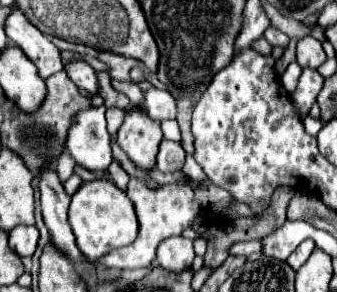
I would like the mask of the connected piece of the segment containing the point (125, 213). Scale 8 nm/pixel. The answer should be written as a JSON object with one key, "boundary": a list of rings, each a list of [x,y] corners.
{"boundary":[[[94,179],[94,181],[82,183],[82,187],[72,195],[68,221],[76,235],[76,245],[90,261],[98,261],[108,251],[132,243],[138,235],[138,221],[134,215],[132,201],[126,197],[124,191],[120,191],[108,179]]]}

